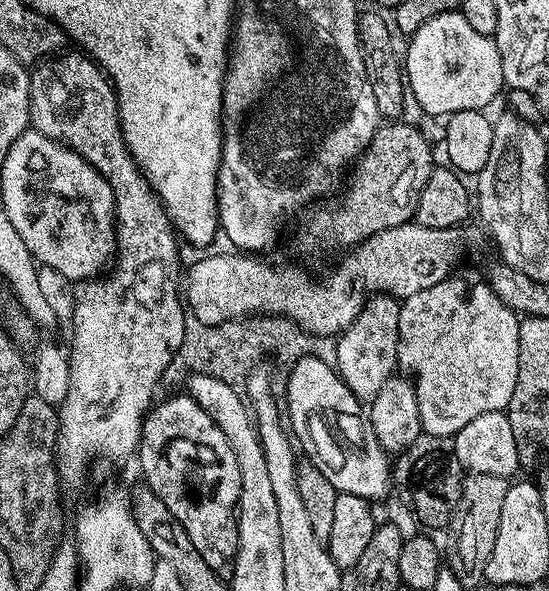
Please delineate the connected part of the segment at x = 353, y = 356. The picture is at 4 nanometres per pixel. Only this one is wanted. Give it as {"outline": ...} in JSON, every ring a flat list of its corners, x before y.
{"outline":[[375,295,364,305,361,315,343,333,338,334,334,366,339,378,364,403,379,394,381,387,396,372,399,363,399,306,390,295]]}

